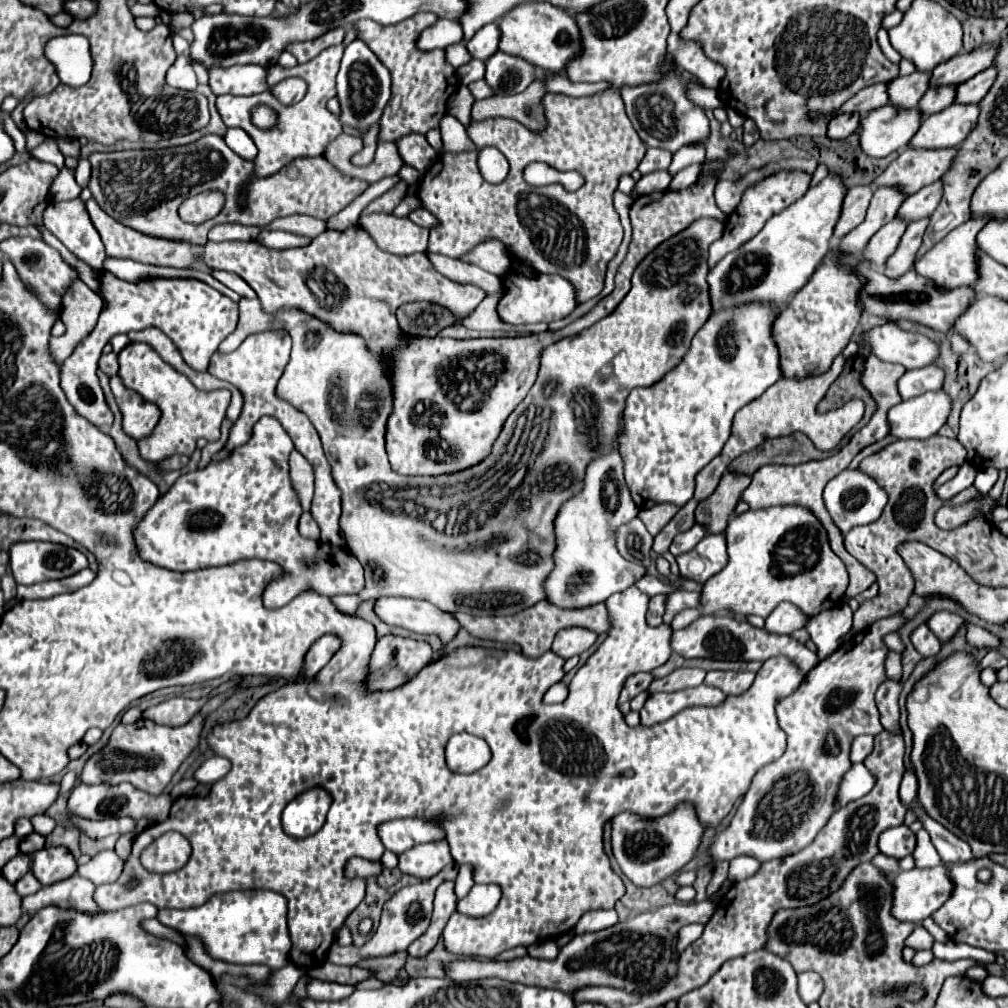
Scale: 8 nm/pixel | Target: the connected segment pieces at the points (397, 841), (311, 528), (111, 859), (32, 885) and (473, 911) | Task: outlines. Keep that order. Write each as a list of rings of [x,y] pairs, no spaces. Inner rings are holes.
[[[402,818],[402,820],[390,820],[378,826],[378,836],[386,850],[394,854],[402,854],[410,850],[416,844],[422,842],[434,842],[444,838],[444,832],[422,818]]]
[[[302,514],[302,518],[300,518],[300,534],[304,538],[318,540],[318,524],[314,520],[310,520],[310,514]]]
[[[102,850],[98,852],[88,864],[78,866],[78,874],[98,884],[110,884],[114,882],[124,868],[124,862],[116,856],[114,850]]]
[[[28,872],[26,876],[22,876],[22,878],[16,882],[16,892],[18,892],[20,896],[28,896],[28,894],[38,892],[40,886],[42,886],[42,884],[36,880],[36,876],[34,876],[32,872]]]
[[[474,884],[466,898],[458,902],[458,912],[468,916],[486,916],[496,908],[502,892],[496,884]]]

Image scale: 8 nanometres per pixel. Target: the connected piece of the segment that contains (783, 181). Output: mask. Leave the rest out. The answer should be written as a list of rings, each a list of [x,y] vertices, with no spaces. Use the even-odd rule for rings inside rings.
[[[782,170],[782,172],[776,172],[756,184],[752,184],[750,188],[746,188],[746,192],[742,194],[742,200],[740,204],[736,206],[736,210],[726,218],[726,224],[724,224],[724,236],[720,240],[716,240],[712,246],[710,246],[710,258],[708,258],[708,266],[714,268],[728,252],[734,252],[738,250],[742,244],[746,244],[750,238],[754,238],[762,226],[766,224],[768,218],[772,218],[774,214],[782,212],[784,208],[788,208],[792,202],[796,202],[798,198],[802,198],[806,194],[806,190],[810,188],[810,180],[812,180],[812,174],[806,174],[806,172],[798,172],[798,170]]]

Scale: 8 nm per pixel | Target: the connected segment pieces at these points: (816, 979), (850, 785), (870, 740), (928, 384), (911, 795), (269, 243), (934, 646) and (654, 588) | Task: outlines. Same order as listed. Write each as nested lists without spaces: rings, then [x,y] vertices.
[[[802,972],[798,974],[798,992],[804,1004],[816,1002],[824,992],[824,982],[816,972]]]
[[[854,764],[850,772],[846,772],[842,780],[842,788],[838,790],[838,806],[844,806],[868,794],[876,784],[874,780],[876,780],[874,774],[864,764]]]
[[[858,736],[852,744],[850,760],[852,762],[864,762],[866,756],[872,752],[872,748],[874,748],[874,736]]]
[[[936,364],[918,368],[918,370],[908,370],[900,380],[898,380],[898,390],[902,398],[914,398],[918,394],[924,394],[928,390],[940,390],[944,384],[944,370],[938,368]]]
[[[906,772],[900,784],[900,802],[908,808],[914,800],[916,800],[916,792],[918,792],[918,780],[914,776],[914,772]]]
[[[262,232],[262,236],[258,236],[258,242],[272,250],[288,250],[288,248],[308,246],[312,242],[312,238],[298,236],[292,232]]]
[[[920,624],[914,632],[912,632],[912,644],[914,648],[920,652],[922,658],[930,658],[936,656],[942,648],[942,642],[932,634],[932,630],[926,624]]]
[[[645,575],[640,578],[635,583],[635,586],[650,597],[659,594],[668,594],[670,592],[678,590],[678,588],[665,584],[661,579],[649,575]]]

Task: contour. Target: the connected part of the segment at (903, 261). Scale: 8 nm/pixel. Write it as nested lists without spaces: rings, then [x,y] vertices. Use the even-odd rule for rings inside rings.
[[[922,218],[922,220],[914,220],[908,224],[908,230],[904,232],[896,252],[888,258],[886,262],[886,270],[884,274],[888,278],[900,278],[902,274],[906,274],[908,270],[912,270],[914,266],[914,256],[922,244],[922,236],[926,232],[930,224],[930,218]]]

